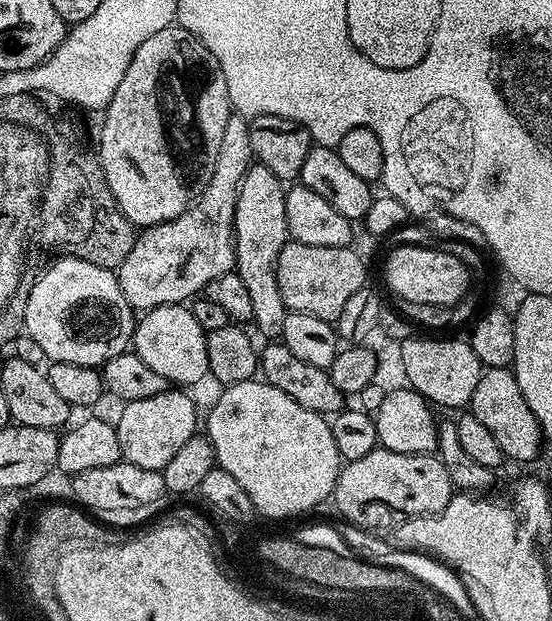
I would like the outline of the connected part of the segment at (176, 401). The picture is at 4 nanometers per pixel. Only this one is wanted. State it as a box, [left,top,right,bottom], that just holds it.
[116,389,200,472]

